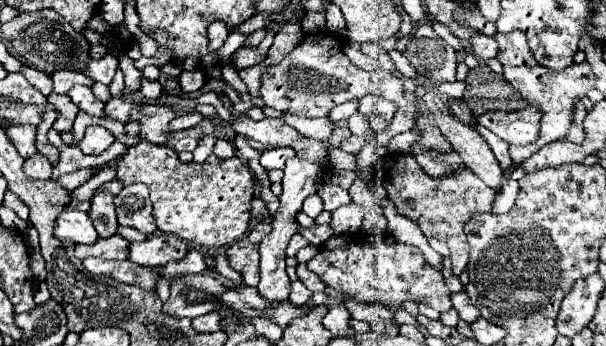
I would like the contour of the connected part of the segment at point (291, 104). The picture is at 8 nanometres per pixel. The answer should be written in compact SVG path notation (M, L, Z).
M330 33L306 35L300 45L294 47L278 65L268 67L262 73L260 97L272 109L292 113L298 117L328 117L328 113L346 101L362 99L364 95L382 95L392 101L396 107L406 107L404 85L400 77L394 77L390 71L364 71L356 67L340 49L334 49L336 37Z

